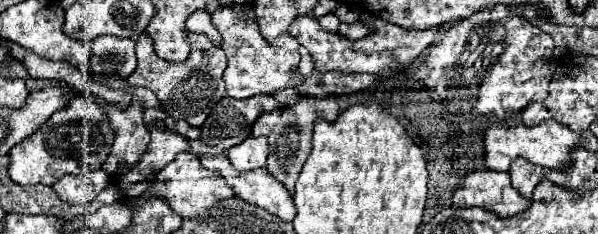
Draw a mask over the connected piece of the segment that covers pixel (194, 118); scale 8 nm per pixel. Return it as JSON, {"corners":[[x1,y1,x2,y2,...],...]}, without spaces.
{"corners":[[189,32,189,58,183,62,169,62,155,54,153,38,149,34,141,34,137,38,137,68,127,78,129,86,145,86,155,92,157,100,163,104,165,112,173,118,187,120,191,126,201,126,205,118,211,114,211,106,225,96,225,82,223,70,227,68,225,50,209,40,207,34]]}

